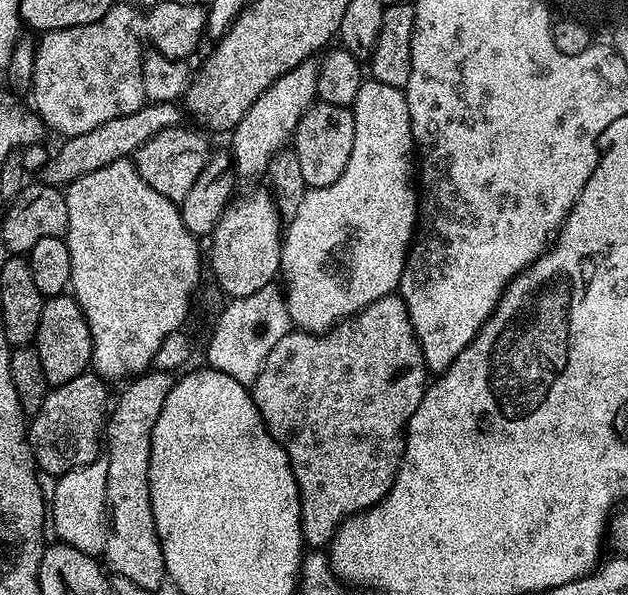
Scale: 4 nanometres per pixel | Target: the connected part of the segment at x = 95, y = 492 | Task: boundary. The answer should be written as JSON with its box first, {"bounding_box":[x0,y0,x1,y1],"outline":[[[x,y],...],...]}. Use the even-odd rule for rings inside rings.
{"bounding_box":[49,458,109,558],"outline":[[[100,458],[80,468],[69,470],[55,481],[55,493],[49,502],[49,524],[55,527],[60,541],[73,550],[81,550],[96,558],[104,555],[107,547],[107,495],[105,486],[109,482],[109,466]]]}

